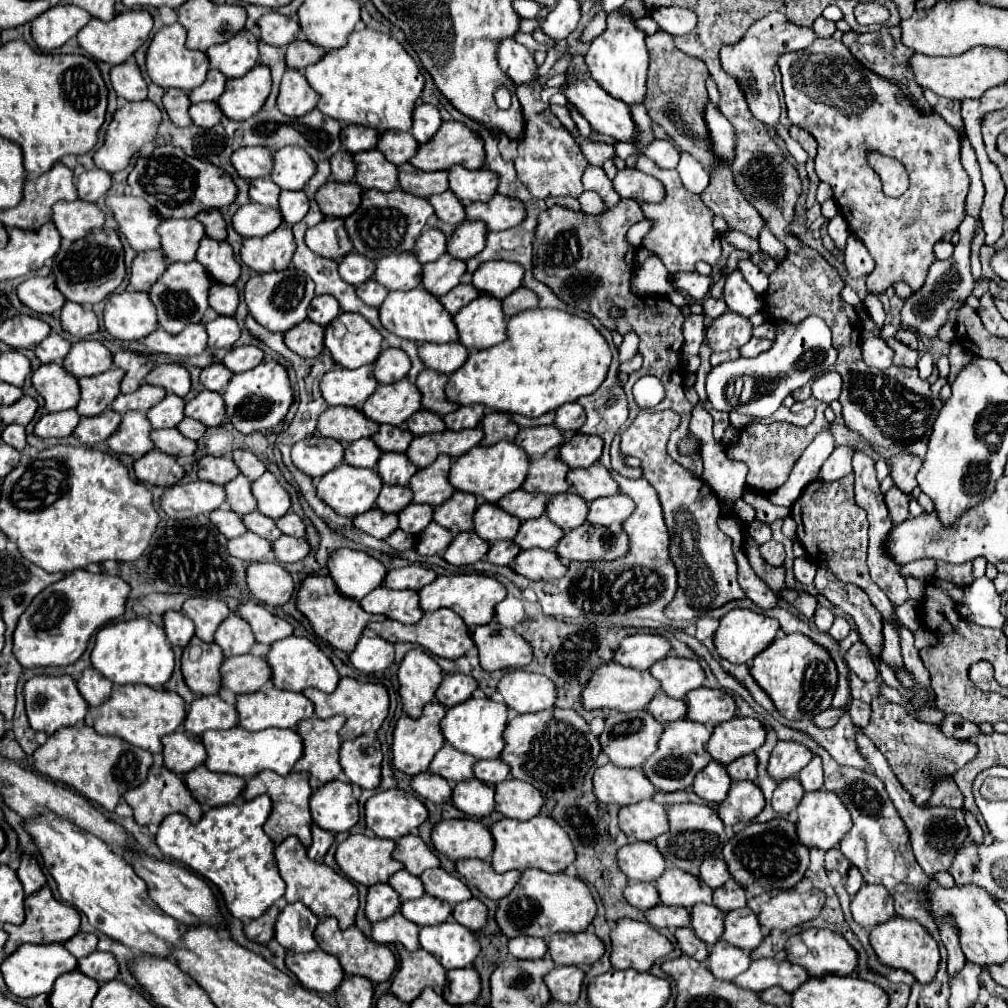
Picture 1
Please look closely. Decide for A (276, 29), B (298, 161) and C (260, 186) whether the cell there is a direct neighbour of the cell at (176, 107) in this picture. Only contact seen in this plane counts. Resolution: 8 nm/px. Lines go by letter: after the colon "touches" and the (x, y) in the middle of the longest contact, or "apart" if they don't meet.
A: apart
B: apart
C: apart

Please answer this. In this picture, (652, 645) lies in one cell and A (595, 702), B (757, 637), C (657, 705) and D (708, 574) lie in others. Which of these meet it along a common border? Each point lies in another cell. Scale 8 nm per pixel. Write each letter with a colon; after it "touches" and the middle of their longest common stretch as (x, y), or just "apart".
A: touches (629, 667)
B: apart
C: apart
D: apart

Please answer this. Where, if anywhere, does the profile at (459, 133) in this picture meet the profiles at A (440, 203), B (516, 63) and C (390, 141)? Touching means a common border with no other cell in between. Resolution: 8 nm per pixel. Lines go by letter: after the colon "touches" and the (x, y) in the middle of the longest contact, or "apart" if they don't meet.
A: apart
B: apart
C: touches (414, 153)

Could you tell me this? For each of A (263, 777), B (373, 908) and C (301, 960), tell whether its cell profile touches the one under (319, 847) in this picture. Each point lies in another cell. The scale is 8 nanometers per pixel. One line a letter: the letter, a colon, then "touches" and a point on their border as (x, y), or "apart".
A: touches (311, 836)
B: apart
C: apart

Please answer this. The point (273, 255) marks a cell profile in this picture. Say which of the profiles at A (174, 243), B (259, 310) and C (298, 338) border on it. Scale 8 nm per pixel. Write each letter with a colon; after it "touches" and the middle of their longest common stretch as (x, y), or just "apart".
A: apart
B: touches (272, 271)
C: apart

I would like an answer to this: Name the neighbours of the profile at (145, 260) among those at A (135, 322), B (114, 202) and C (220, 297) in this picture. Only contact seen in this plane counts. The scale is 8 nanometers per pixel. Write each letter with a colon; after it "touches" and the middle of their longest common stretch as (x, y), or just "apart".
A: touches (137, 290)
B: touches (148, 250)
C: apart

